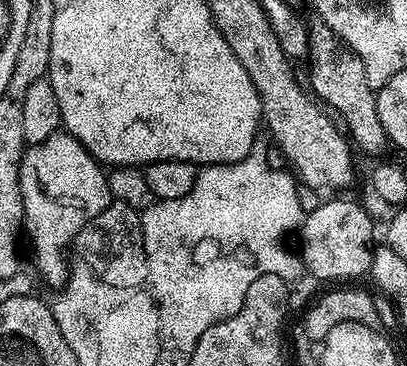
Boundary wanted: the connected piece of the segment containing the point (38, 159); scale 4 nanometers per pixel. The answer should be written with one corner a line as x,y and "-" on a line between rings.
67,132
51,134
36,146
28,146
24,152
24,159
20,161
20,187
24,201
24,230
26,238
32,241
32,250
36,253
35,273
45,278
55,288
63,287
70,273
68,258
64,249
73,245
78,232
90,220
93,220
110,203
108,193
108,174
102,169
96,157

